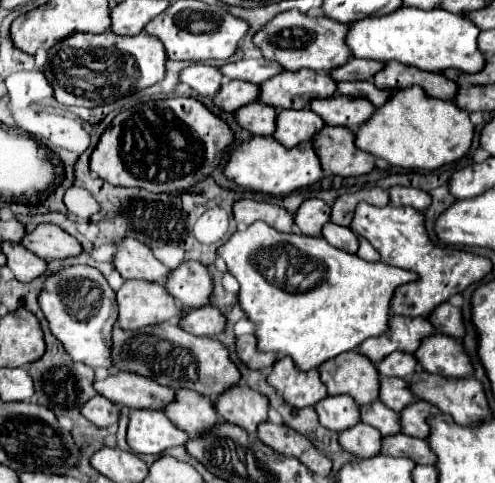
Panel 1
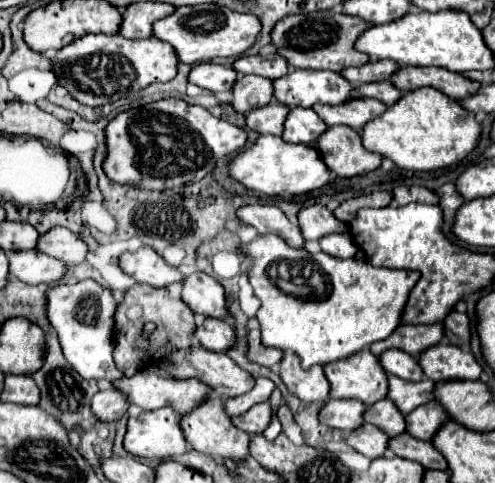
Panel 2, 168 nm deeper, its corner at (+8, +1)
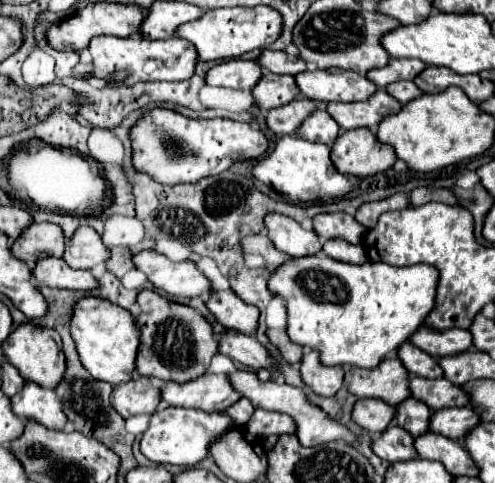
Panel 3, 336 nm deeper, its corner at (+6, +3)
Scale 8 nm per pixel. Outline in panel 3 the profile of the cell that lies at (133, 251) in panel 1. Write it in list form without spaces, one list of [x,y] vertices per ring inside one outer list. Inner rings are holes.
[[[142,250],[134,256],[134,264],[156,288],[164,290],[168,296],[196,298],[212,292],[212,282],[196,268],[192,260],[172,262],[156,250]]]

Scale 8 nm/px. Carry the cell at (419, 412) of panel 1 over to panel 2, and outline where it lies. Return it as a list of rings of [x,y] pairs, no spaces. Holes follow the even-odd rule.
[[[428,402],[406,414],[406,432],[420,440],[432,440],[436,430],[448,420],[444,408],[436,402]]]

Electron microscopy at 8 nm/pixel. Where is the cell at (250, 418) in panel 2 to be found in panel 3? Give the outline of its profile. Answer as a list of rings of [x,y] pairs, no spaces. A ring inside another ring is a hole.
[[[254,410],[252,418],[246,424],[246,430],[254,436],[282,436],[282,434],[296,434],[296,422],[288,414],[270,412],[270,410]]]

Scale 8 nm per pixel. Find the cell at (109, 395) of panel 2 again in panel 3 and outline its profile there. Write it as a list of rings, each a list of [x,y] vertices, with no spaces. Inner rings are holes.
[[[136,376],[136,380],[116,386],[112,392],[114,410],[118,410],[124,418],[136,414],[154,414],[160,402],[162,398],[158,384],[144,376]]]

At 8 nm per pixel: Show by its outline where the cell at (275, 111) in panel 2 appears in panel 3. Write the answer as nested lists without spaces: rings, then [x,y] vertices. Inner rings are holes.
[[[296,98],[286,106],[274,108],[266,114],[268,128],[274,134],[296,134],[300,124],[320,106],[320,102],[314,102],[310,98]]]

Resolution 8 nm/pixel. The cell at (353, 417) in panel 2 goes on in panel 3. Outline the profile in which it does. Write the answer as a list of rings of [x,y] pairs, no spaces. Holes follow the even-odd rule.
[[[362,398],[356,402],[354,406],[354,420],[366,428],[370,434],[382,434],[382,430],[386,430],[392,420],[394,420],[394,406],[382,402],[382,400],[374,400],[374,398]]]

